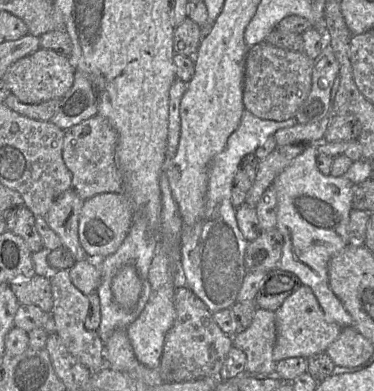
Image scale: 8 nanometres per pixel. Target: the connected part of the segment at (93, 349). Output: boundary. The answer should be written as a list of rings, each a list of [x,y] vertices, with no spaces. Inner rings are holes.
[[[68,270],[53,271],[49,278],[53,295],[51,317],[55,323],[55,332],[60,336],[68,351],[85,365],[91,373],[100,371],[106,365],[104,343],[97,331],[89,331],[84,326],[89,308],[88,297],[74,286]]]

